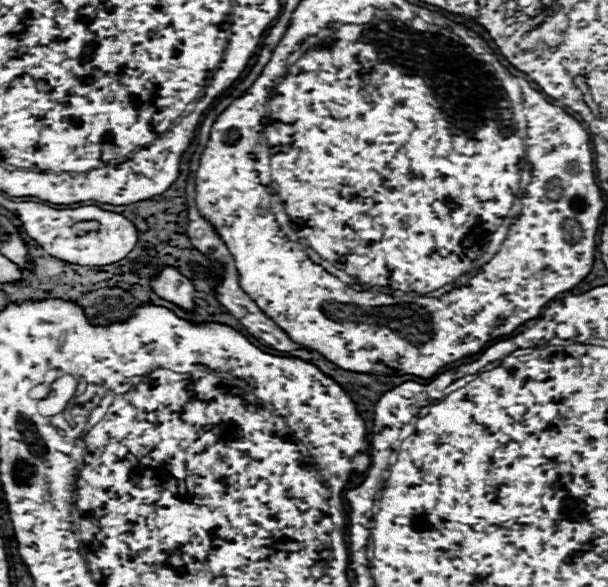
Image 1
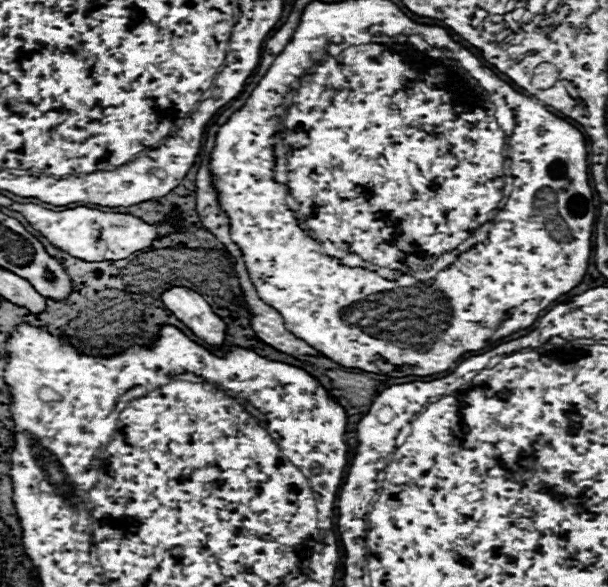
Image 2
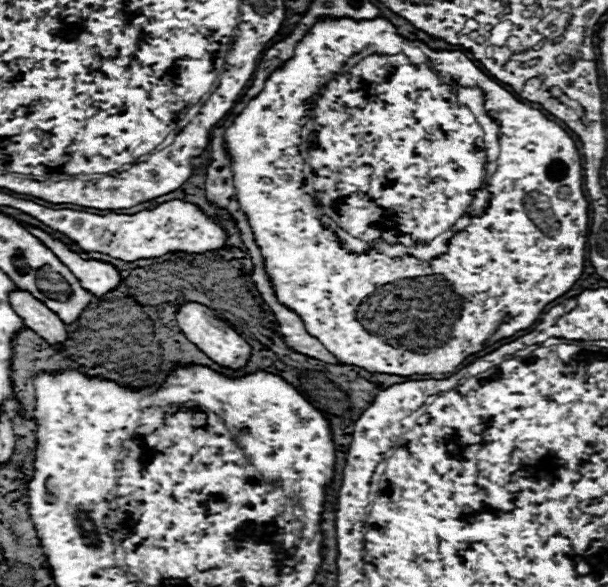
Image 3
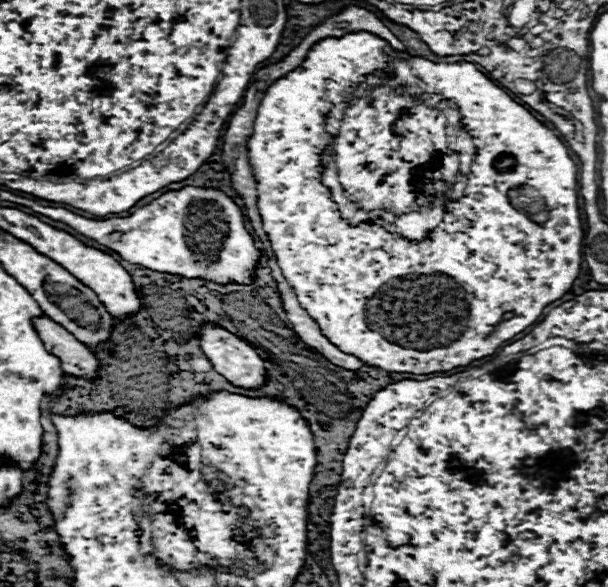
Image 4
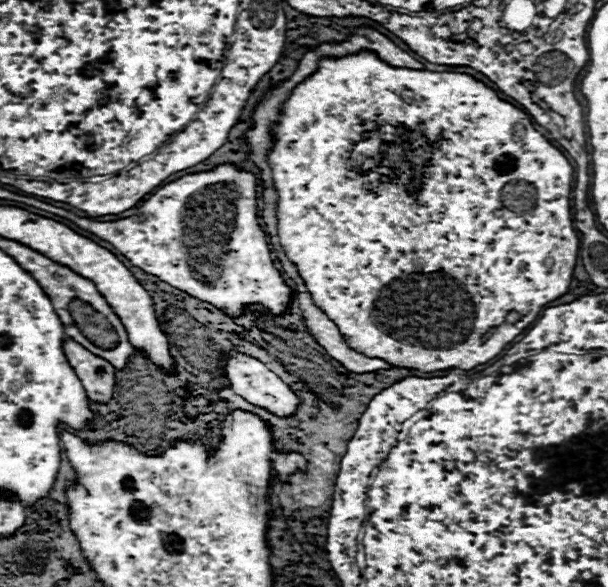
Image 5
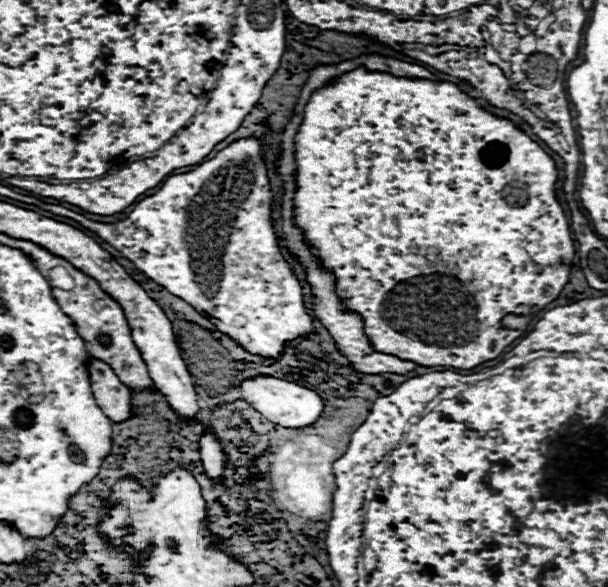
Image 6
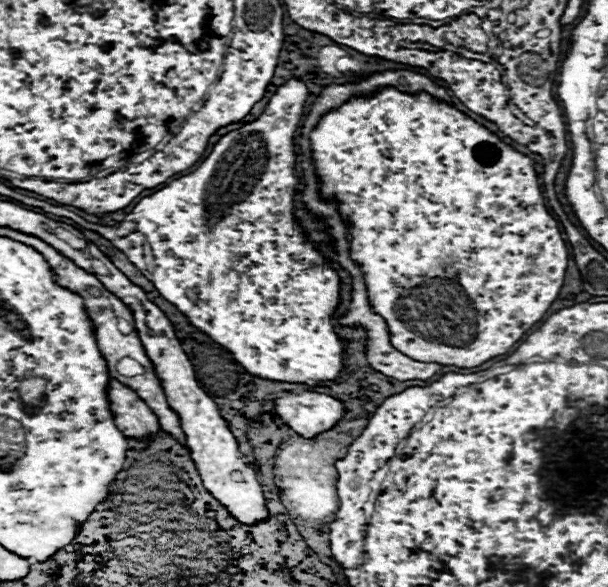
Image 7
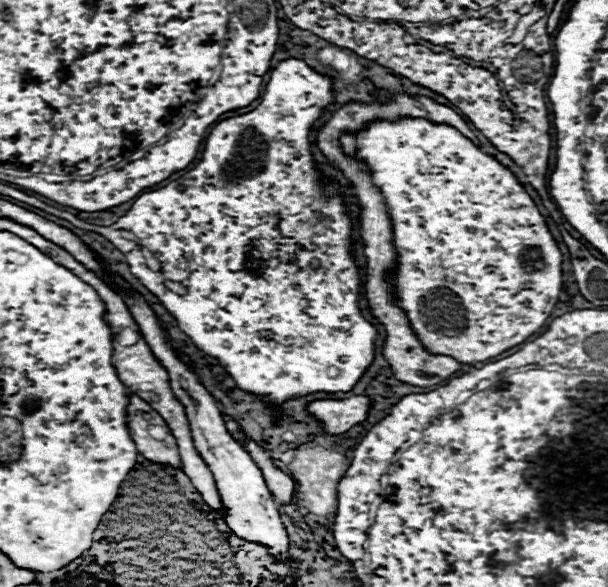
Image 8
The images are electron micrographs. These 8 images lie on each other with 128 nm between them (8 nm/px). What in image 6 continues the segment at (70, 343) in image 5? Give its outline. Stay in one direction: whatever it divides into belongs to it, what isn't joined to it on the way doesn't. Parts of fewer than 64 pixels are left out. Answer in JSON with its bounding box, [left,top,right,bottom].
[88,358,132,422]

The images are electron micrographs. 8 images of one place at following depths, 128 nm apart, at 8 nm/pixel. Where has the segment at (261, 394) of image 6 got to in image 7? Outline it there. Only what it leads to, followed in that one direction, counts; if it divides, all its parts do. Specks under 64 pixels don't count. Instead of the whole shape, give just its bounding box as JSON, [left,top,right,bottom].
[274,392,346,438]

